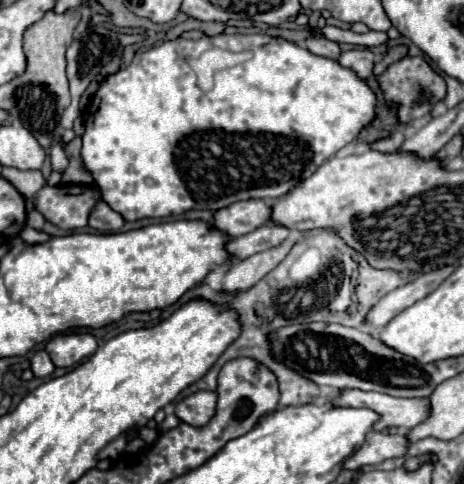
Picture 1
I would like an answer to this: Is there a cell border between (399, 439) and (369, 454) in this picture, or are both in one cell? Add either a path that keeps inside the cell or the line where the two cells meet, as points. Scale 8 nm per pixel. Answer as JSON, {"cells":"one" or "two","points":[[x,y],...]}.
{"cells":"one","points":[[371,449]]}

